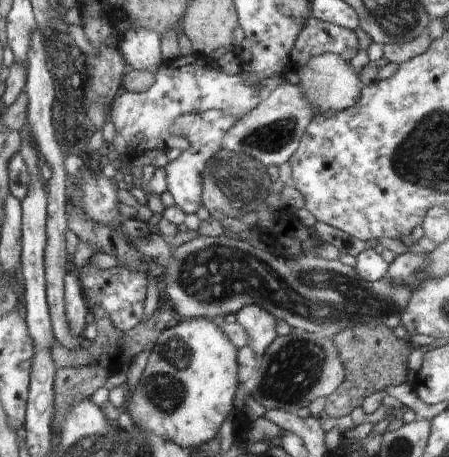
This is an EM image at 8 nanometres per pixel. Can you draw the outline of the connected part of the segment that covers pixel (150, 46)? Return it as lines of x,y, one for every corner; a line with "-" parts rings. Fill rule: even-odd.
147,28
127,29
123,32
119,44
131,69
154,72
158,70
157,66
161,64
161,52
159,52
159,36
156,32

